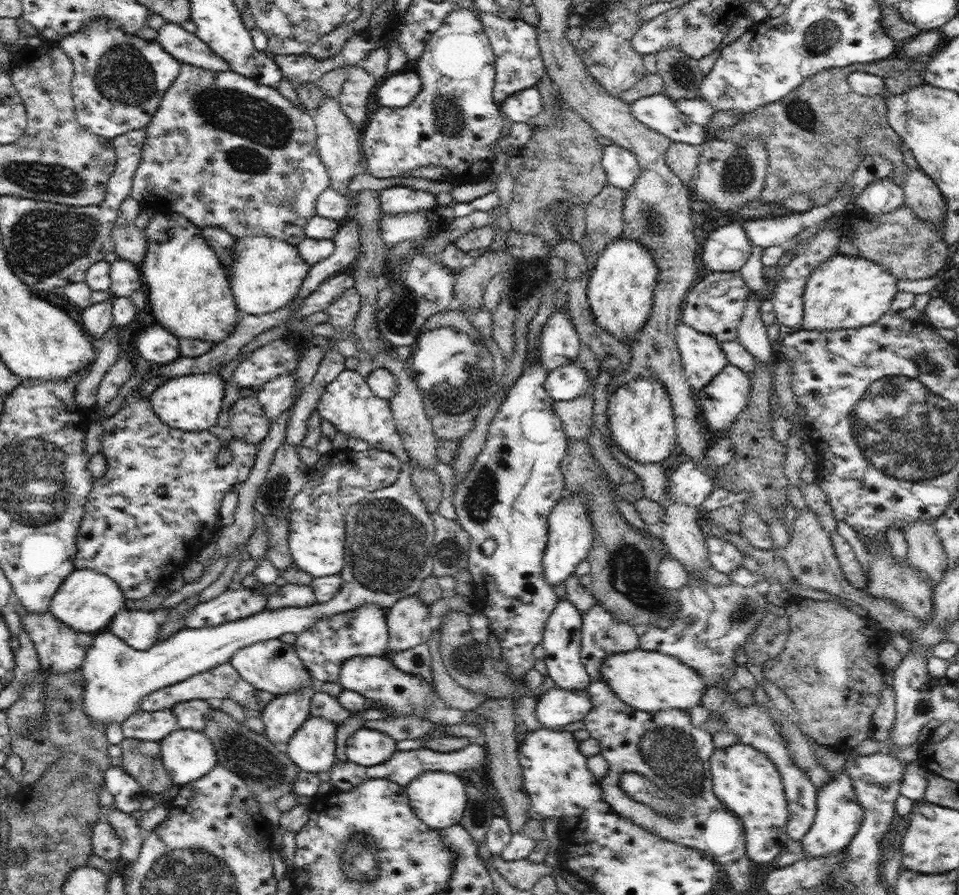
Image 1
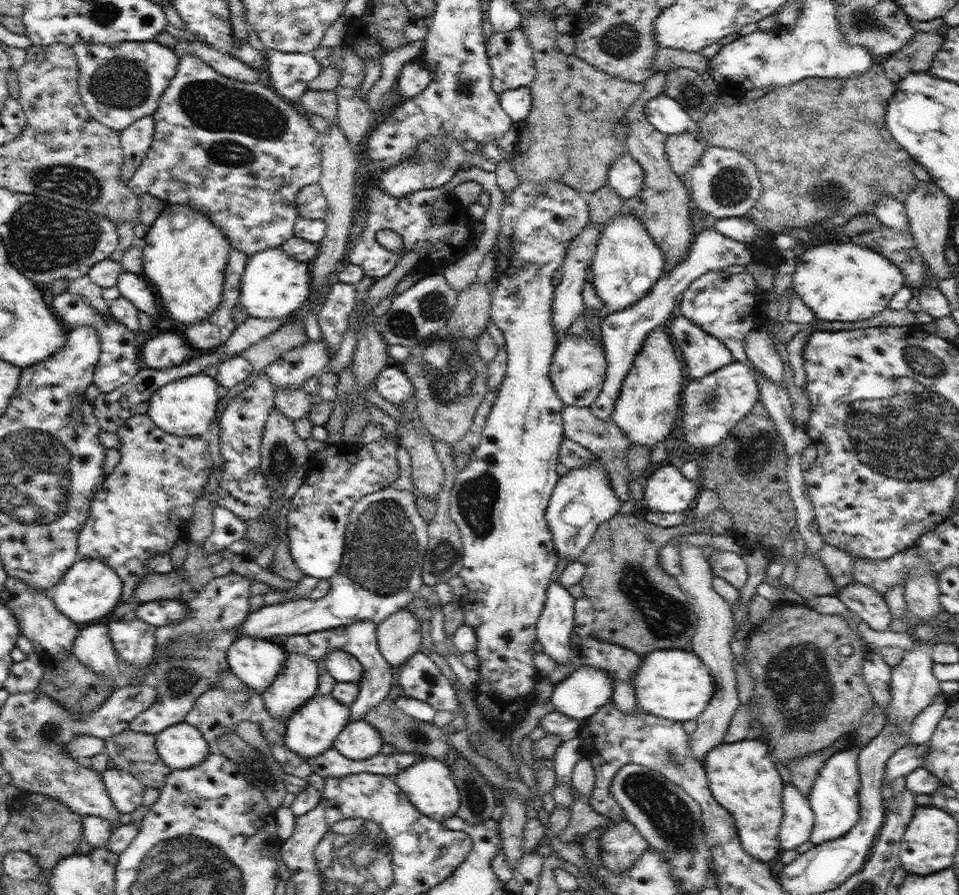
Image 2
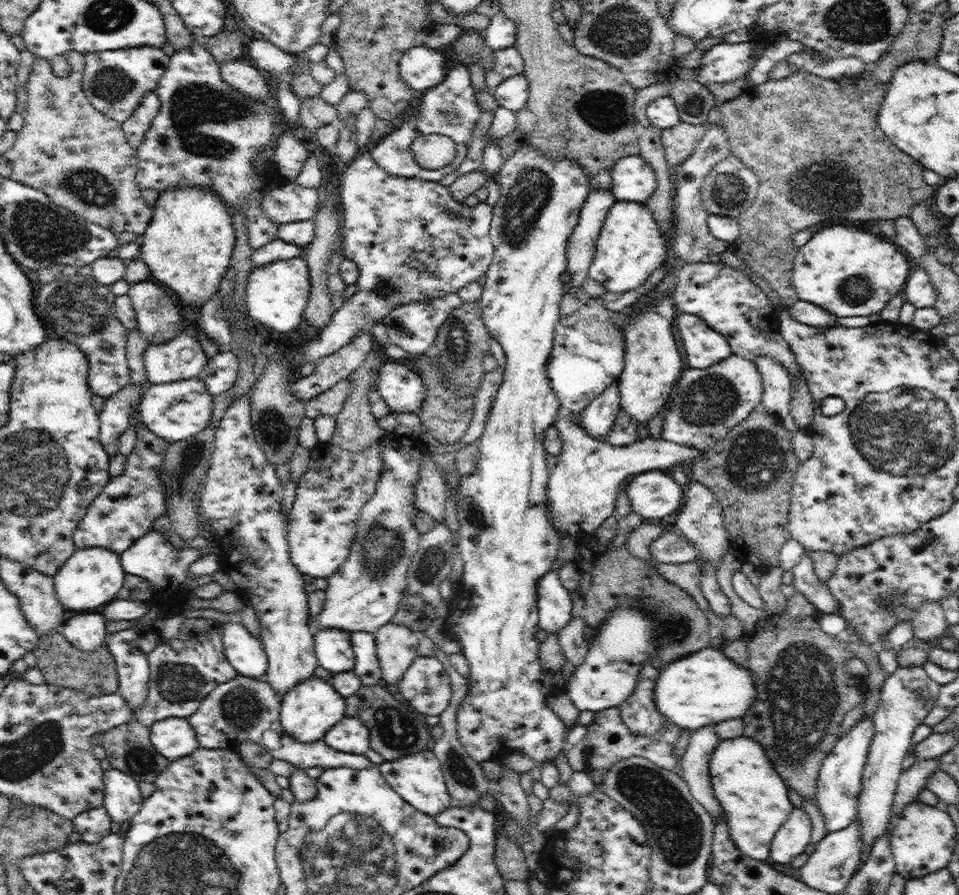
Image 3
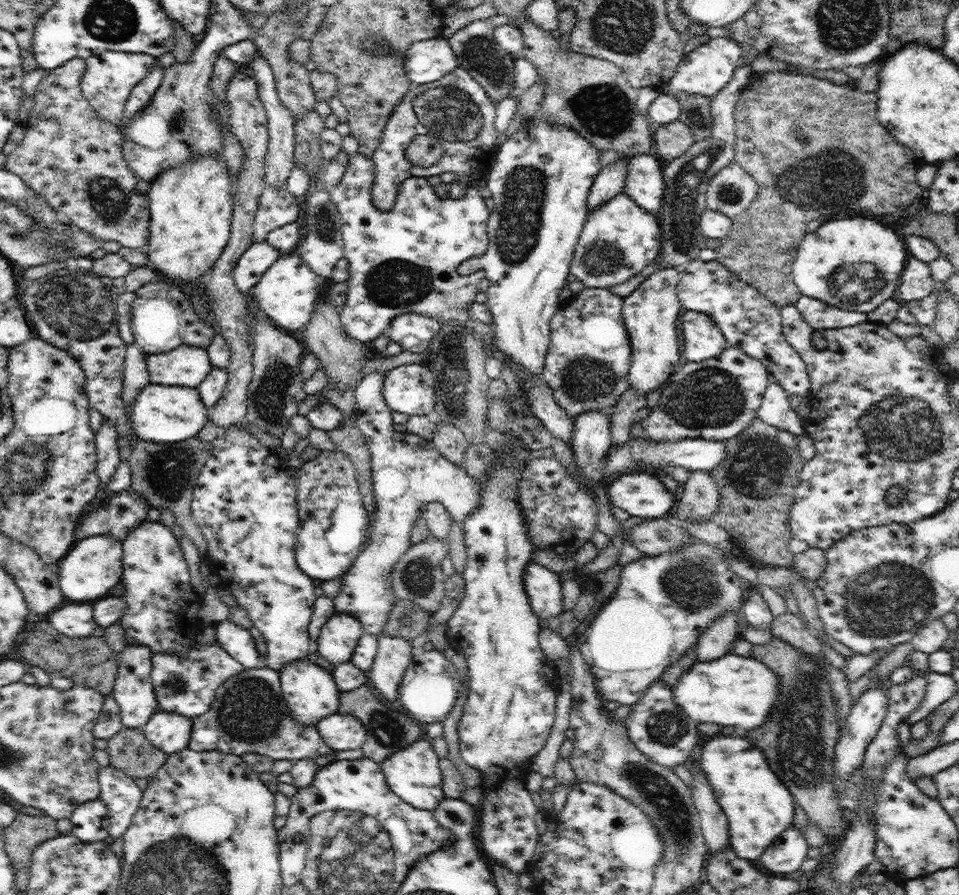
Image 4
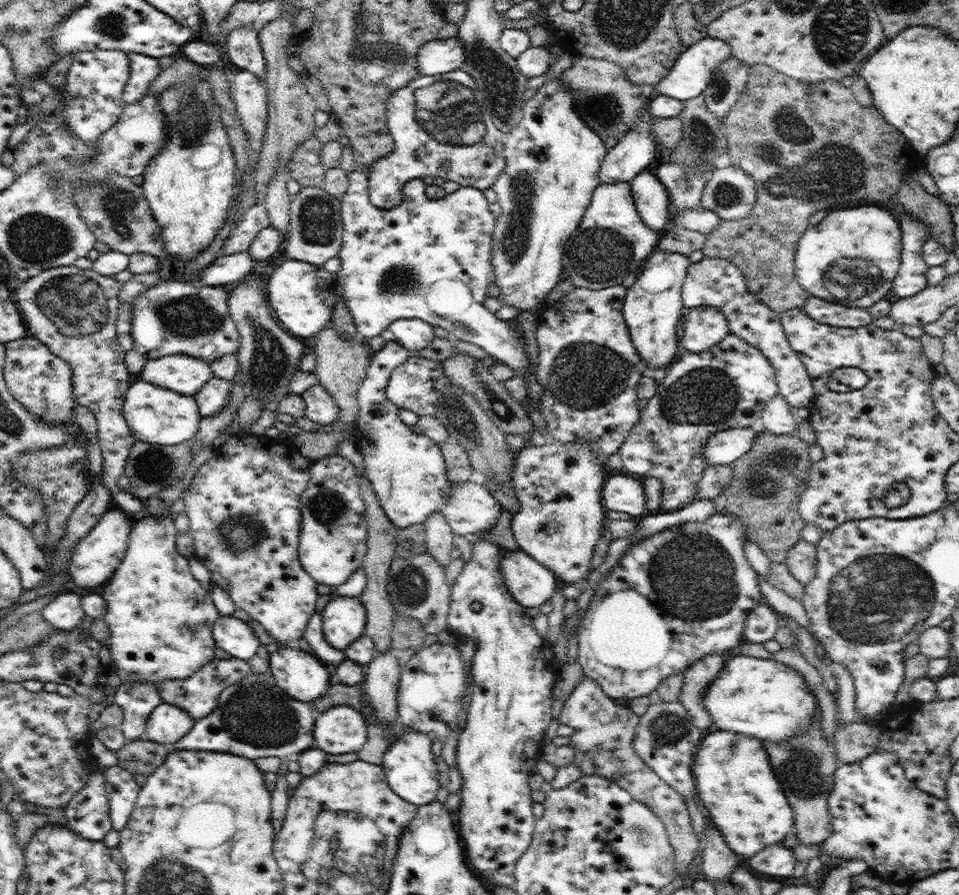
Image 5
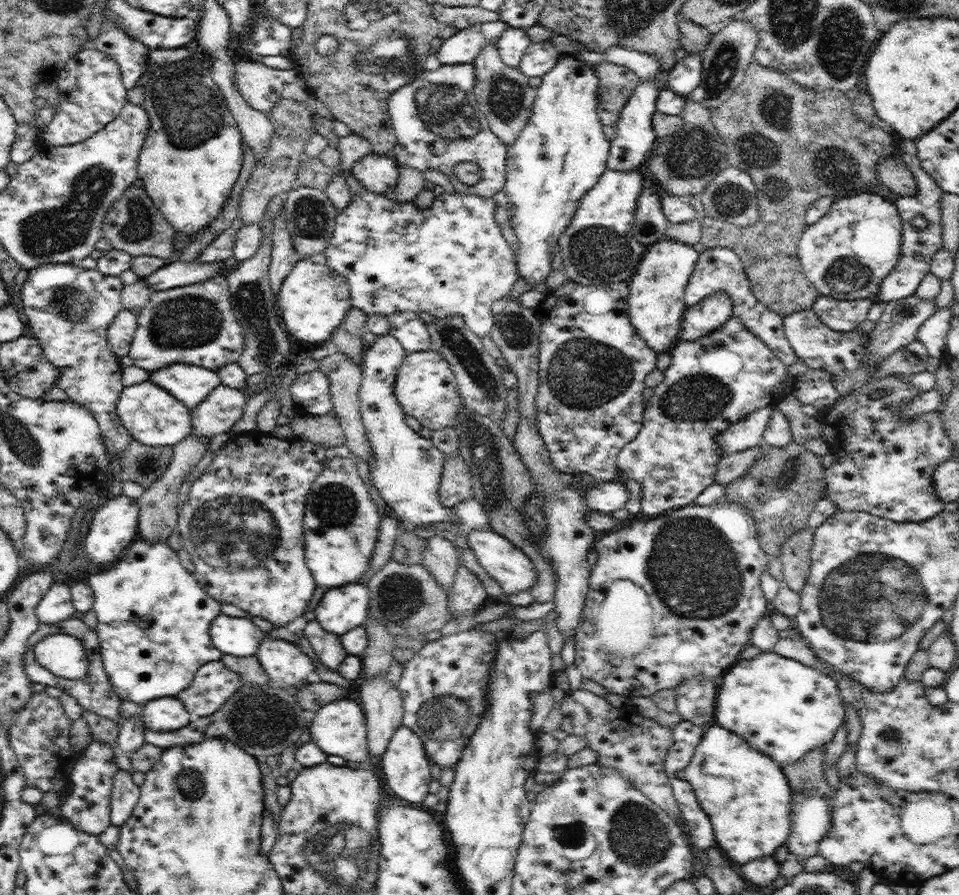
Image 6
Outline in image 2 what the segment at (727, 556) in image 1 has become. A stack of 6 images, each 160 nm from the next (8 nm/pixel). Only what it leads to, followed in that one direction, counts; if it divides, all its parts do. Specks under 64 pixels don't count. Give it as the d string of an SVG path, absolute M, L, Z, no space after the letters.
M719 550L711 556L710 565L715 576L724 578L736 590L740 591L747 584L748 573L742 555Z

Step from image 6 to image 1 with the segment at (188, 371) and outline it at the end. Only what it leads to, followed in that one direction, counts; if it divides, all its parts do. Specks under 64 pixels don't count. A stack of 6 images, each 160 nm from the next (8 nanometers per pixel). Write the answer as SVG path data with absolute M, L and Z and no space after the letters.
M160 324L144 328L134 349L140 357L154 365L168 365L181 357L178 337L170 334Z

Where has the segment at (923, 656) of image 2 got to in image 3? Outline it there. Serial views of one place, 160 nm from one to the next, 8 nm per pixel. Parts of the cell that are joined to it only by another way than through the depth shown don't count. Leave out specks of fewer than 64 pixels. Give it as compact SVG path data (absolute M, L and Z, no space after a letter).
M922 666L898 667L884 681L879 706L873 715L874 736L867 754L868 761L863 768L862 791L858 796L858 817L860 822L862 852L867 854L878 837L888 828L896 796L900 765L911 750L915 728L923 723L932 710L941 691L941 684L932 680Z

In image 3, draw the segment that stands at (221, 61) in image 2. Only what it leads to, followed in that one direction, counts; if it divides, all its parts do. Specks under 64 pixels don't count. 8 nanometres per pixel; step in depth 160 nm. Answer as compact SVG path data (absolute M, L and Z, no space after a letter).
M236 60L221 64L219 69L222 78L231 87L253 99L261 99L264 104L271 103L267 76L255 66Z

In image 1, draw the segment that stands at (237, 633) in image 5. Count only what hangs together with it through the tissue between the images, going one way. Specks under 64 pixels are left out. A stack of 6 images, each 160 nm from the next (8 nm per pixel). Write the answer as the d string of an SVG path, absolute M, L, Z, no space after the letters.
M279 638L260 641L250 646L242 647L232 655L229 663L252 686L273 695L290 694L305 686L311 686L311 684L317 683L311 672L304 666L302 660L300 660L296 649L292 645L280 641Z

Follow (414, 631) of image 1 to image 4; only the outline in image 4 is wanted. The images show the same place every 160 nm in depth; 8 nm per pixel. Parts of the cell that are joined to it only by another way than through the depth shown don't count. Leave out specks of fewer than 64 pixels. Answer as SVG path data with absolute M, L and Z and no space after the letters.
M379 635L377 653L367 672L368 684L384 700L396 700L401 680L412 660L411 641L401 636Z

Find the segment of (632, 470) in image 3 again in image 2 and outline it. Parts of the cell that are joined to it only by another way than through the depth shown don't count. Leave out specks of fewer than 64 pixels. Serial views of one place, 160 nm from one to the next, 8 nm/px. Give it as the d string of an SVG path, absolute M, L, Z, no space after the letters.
M599 457L560 476L550 497L545 519L559 558L576 561L590 544L597 526L619 512L621 500L615 495L609 476Z

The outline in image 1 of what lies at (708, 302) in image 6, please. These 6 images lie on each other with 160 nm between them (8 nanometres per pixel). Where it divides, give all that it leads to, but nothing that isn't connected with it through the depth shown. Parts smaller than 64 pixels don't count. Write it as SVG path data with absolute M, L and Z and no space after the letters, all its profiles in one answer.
M682 322L676 326L676 344L684 375L693 392L710 385L712 379L729 364L716 338L701 334Z

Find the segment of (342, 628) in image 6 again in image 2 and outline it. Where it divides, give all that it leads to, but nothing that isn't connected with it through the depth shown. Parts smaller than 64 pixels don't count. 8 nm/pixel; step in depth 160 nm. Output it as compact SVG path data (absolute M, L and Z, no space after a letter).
M335 648L327 654L324 672L329 672L338 682L355 682L359 684L363 677L360 661L343 648Z

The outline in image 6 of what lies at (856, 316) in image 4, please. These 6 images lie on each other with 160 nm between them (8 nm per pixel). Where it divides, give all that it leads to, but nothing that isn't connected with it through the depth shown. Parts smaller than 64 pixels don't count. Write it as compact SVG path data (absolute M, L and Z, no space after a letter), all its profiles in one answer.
M820 294L814 302L812 310L830 330L844 333L854 331L857 326L867 320L870 305L868 298L854 301L849 298L838 300Z

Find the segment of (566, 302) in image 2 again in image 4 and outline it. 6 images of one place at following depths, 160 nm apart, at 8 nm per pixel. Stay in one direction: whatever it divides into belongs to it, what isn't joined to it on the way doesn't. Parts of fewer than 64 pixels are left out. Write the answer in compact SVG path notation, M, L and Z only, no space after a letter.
M620 155L614 164L605 166L596 175L594 184L587 196L588 213L623 192L627 168L632 157Z

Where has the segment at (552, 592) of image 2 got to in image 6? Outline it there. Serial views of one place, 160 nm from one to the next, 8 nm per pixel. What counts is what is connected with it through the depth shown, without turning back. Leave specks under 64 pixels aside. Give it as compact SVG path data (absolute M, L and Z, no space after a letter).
M474 528L468 530L467 544L474 551L482 568L496 580L496 583L504 590L504 595L509 598L511 595L522 591L529 591L536 583L538 573L534 563L524 554L520 547L514 546L507 538L500 536L492 528Z

